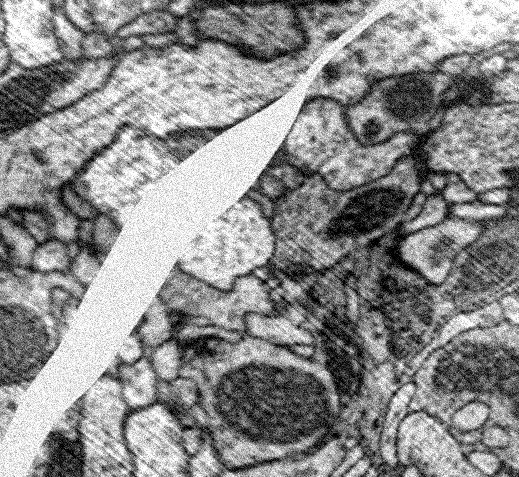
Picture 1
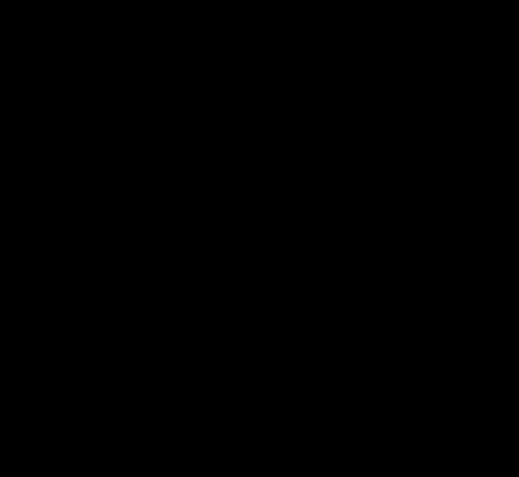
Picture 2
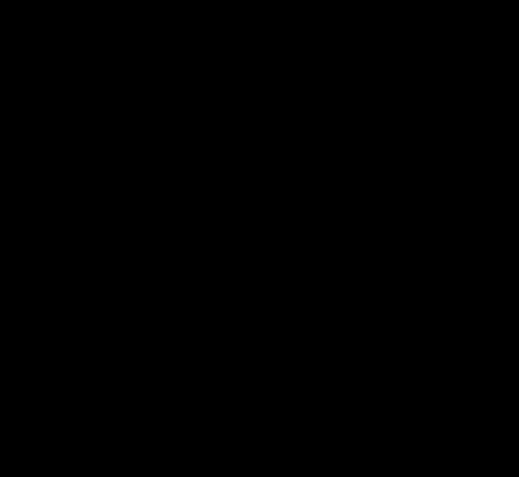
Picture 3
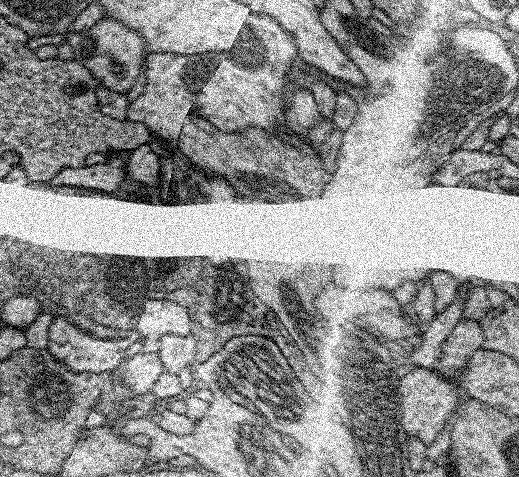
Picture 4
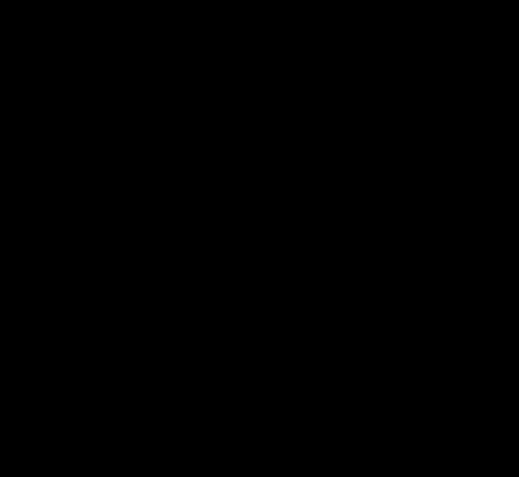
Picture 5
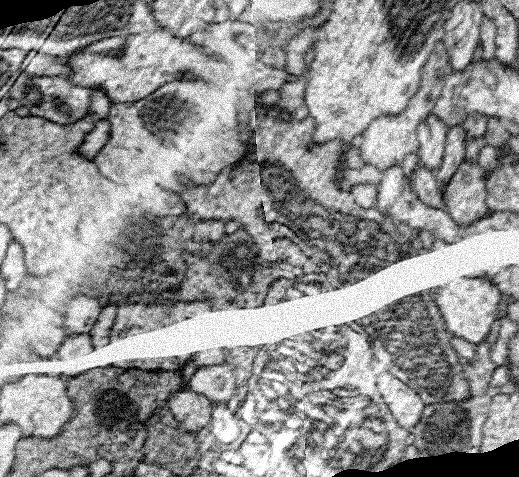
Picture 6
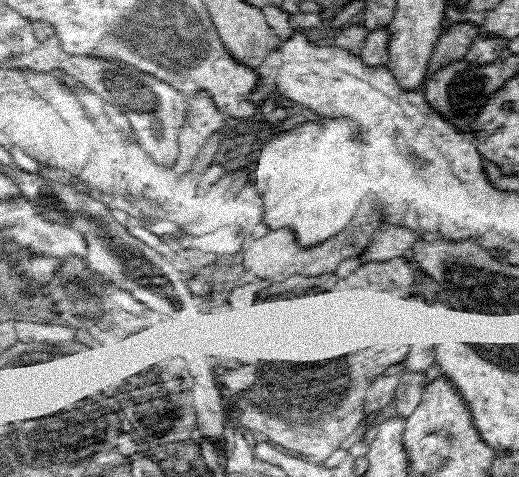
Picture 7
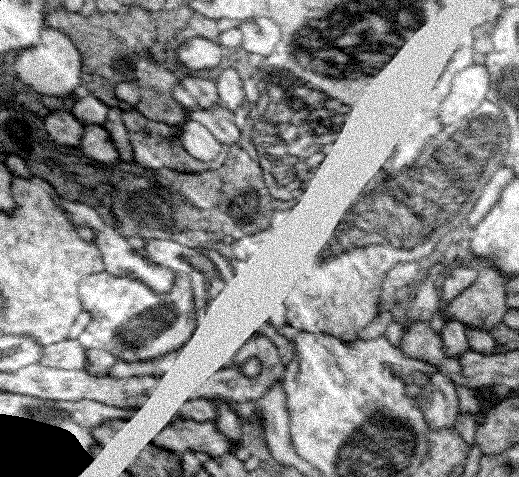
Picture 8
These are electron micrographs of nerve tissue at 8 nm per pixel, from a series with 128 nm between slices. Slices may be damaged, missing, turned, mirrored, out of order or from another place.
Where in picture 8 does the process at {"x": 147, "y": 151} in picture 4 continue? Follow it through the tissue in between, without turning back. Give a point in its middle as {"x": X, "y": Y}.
{"x": 195, "y": 239}

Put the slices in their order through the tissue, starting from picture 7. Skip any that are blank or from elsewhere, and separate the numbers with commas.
7, 1, 4, 6, 8

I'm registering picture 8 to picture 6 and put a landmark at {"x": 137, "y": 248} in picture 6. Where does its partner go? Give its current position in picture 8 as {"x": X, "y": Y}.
{"x": 150, "y": 198}

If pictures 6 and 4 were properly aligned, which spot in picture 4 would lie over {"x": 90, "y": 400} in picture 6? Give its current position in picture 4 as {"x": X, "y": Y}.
{"x": 27, "y": 378}

